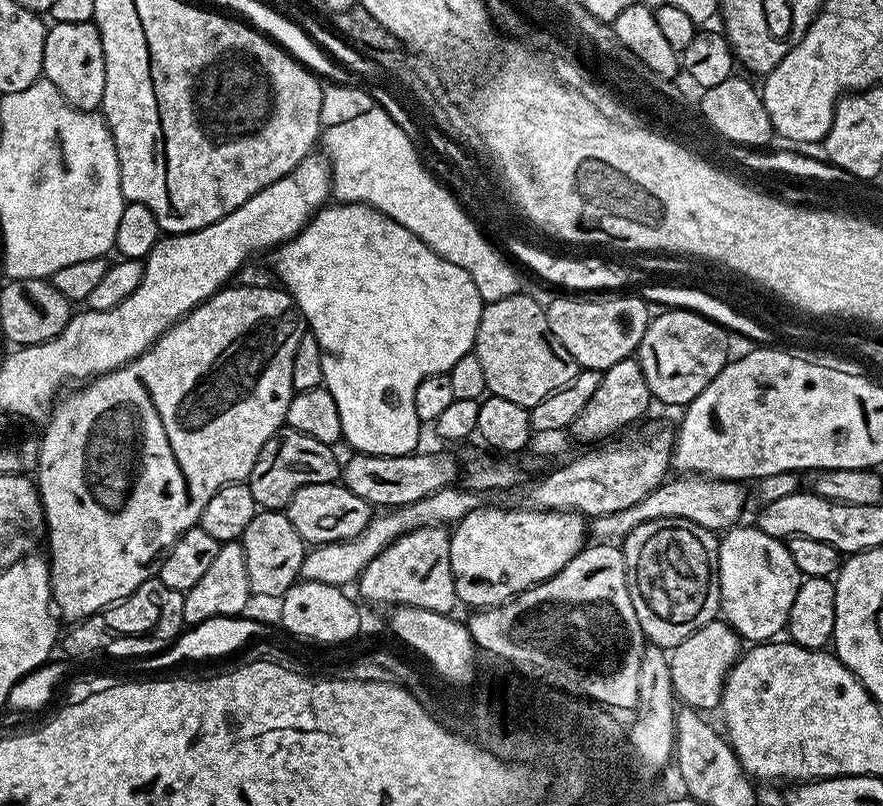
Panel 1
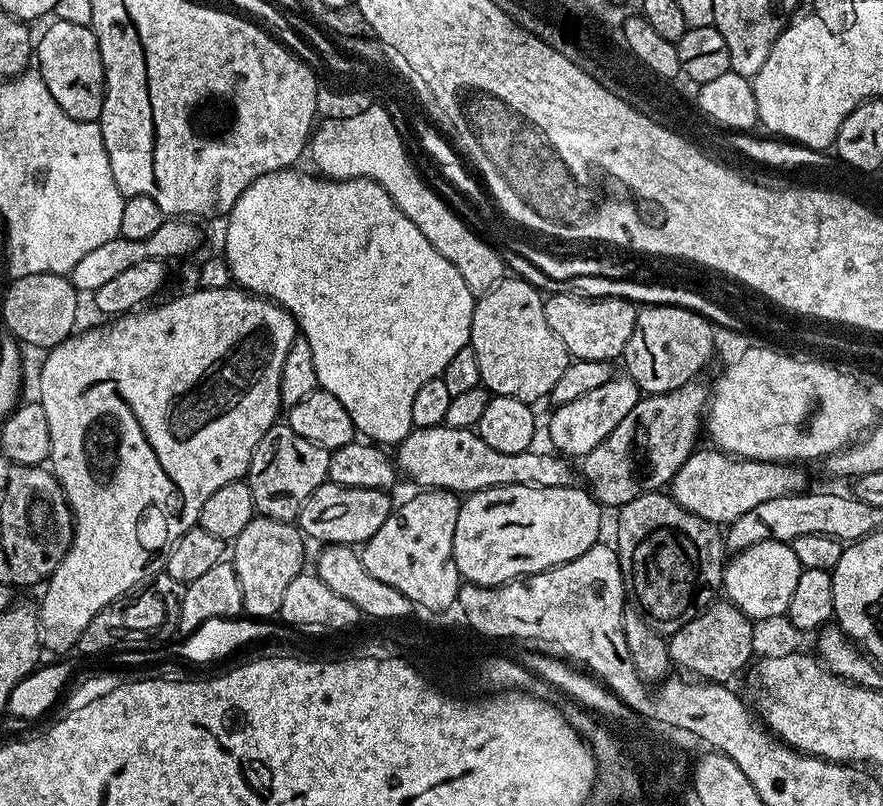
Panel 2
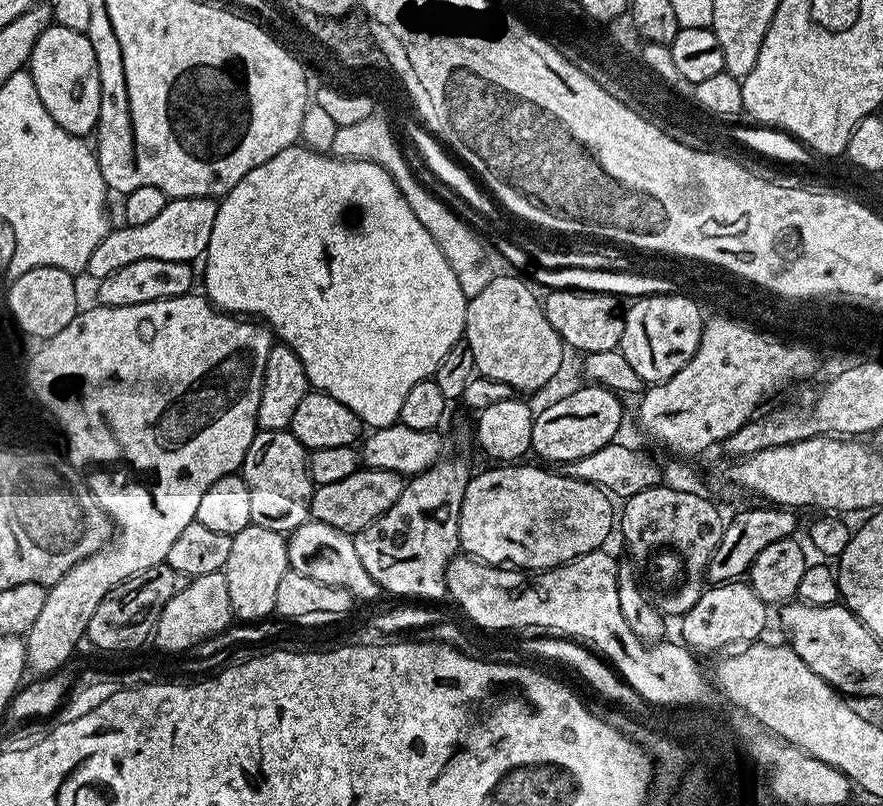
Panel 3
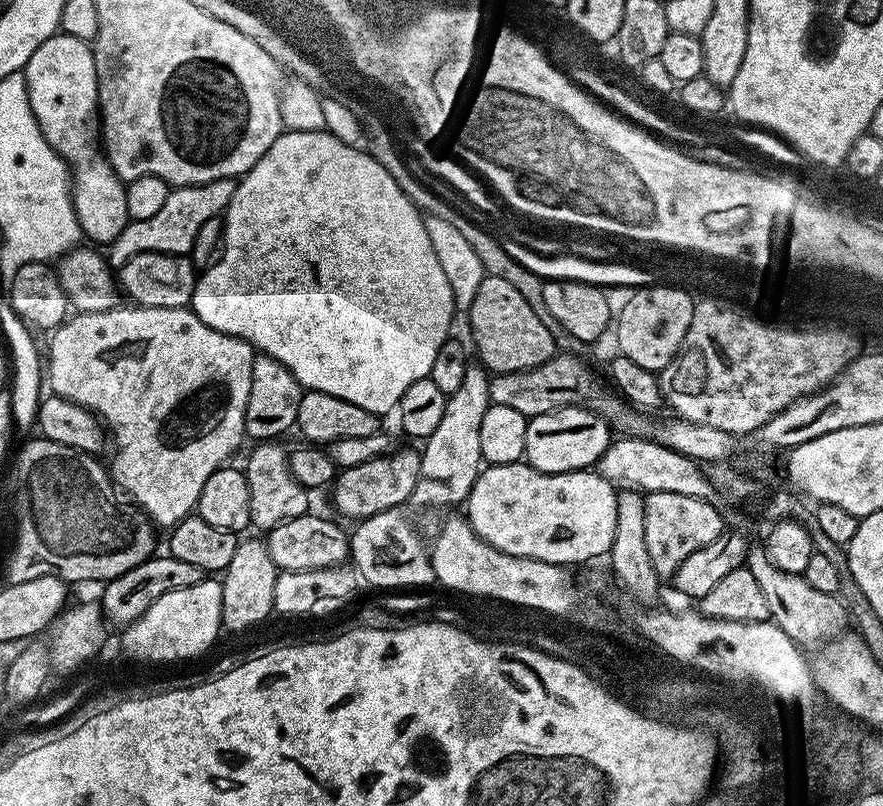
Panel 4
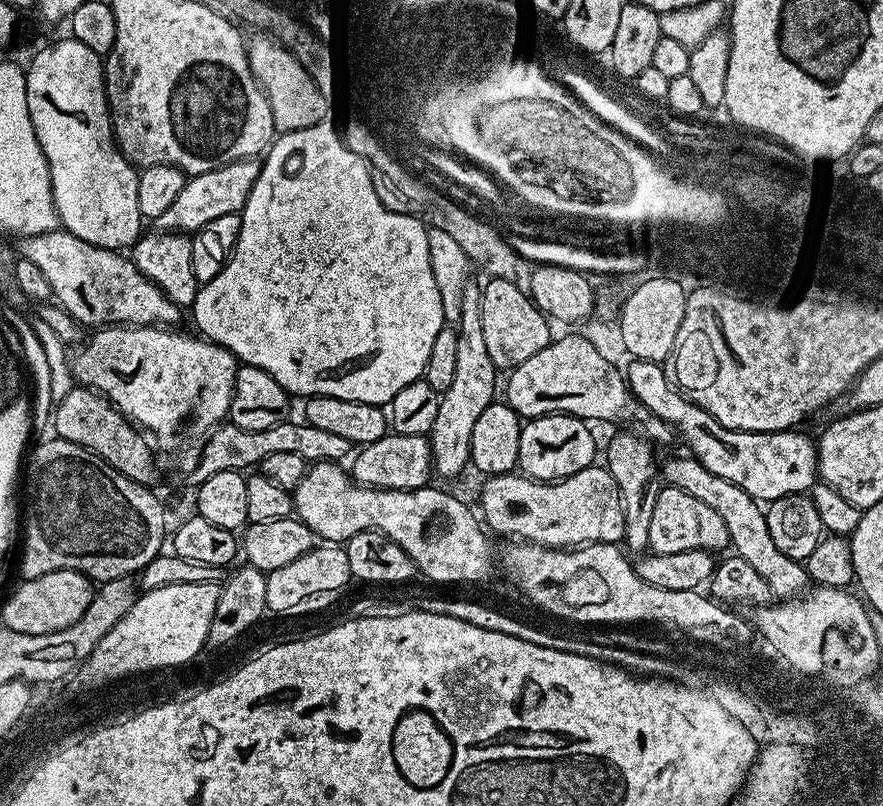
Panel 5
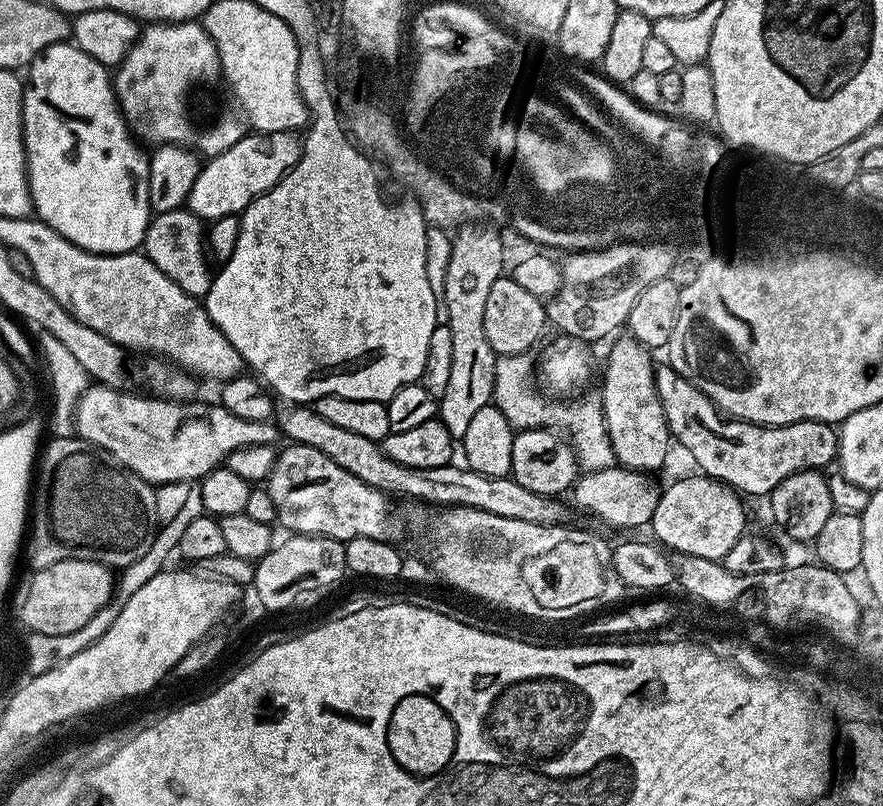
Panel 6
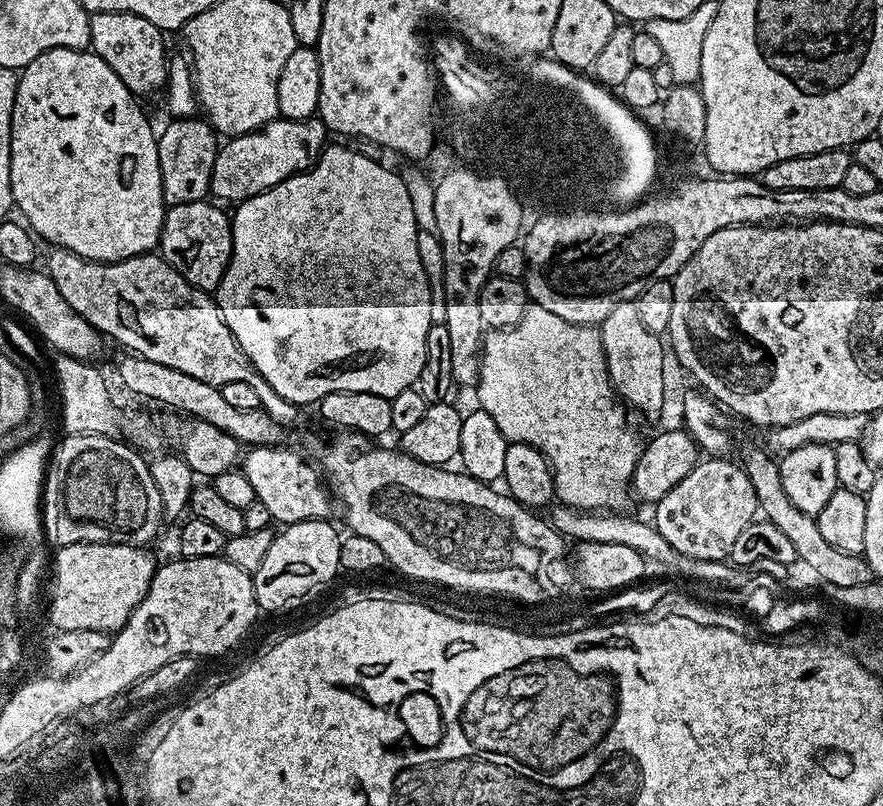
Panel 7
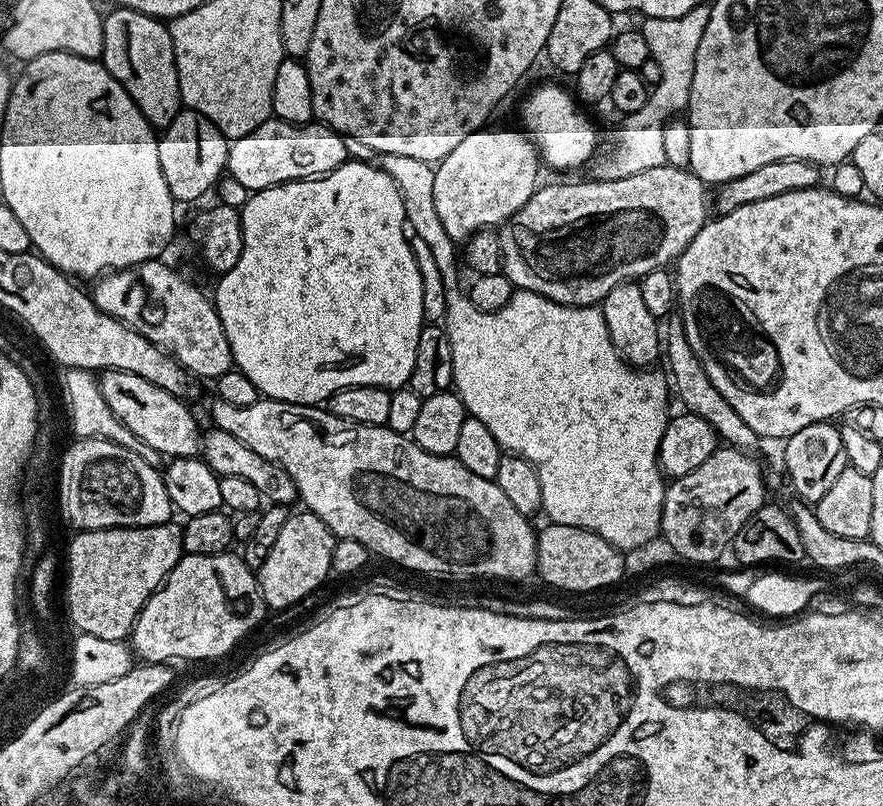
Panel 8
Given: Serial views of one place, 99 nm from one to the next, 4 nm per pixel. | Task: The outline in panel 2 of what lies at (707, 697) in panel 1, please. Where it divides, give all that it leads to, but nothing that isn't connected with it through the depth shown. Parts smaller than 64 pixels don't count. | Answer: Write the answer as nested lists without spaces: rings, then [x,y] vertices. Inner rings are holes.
[[[720,598],[702,609],[686,626],[667,637],[668,658],[673,665],[685,668],[685,673],[704,682],[728,682],[753,659],[751,646],[753,621],[738,606]]]

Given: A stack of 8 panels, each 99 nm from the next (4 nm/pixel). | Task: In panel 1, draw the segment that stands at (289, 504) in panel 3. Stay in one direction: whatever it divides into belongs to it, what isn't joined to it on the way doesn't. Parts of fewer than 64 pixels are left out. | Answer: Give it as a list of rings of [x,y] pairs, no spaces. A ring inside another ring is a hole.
[[[287,426],[275,432],[262,446],[262,454],[258,454],[258,462],[254,462],[254,470],[248,475],[247,486],[250,494],[254,494],[254,502],[260,510],[284,510],[287,509],[290,498],[302,490],[302,486],[311,484],[335,484],[342,476],[342,460],[336,457],[337,449],[326,442],[318,442],[318,438],[310,438],[310,434],[302,434],[298,430]]]

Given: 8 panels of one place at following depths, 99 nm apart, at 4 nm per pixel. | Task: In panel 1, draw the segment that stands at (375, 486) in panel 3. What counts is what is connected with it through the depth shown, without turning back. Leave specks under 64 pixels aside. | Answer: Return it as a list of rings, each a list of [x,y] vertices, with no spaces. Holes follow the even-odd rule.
[[[343,482],[302,486],[302,490],[290,498],[286,511],[294,530],[312,546],[354,538],[366,530],[374,515],[373,505],[368,504],[366,498],[358,498]]]

